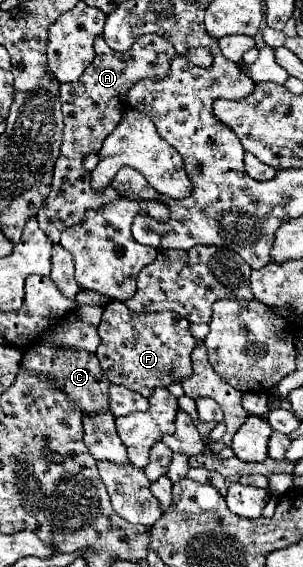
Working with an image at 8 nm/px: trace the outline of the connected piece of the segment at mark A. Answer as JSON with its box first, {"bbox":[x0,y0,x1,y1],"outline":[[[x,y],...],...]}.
{"bbox":[38,34,176,244],"outline":[[[146,34],[138,38],[128,52],[112,50],[102,36],[94,40],[96,58],[84,70],[84,74],[76,82],[60,84],[60,102],[64,114],[64,136],[60,146],[60,158],[54,164],[54,176],[50,184],[50,192],[44,200],[44,206],[38,210],[38,224],[50,236],[54,244],[60,242],[60,234],[66,228],[82,224],[86,210],[98,210],[104,204],[120,198],[116,190],[102,190],[96,192],[90,184],[90,172],[82,166],[82,158],[98,152],[102,140],[118,126],[126,108],[128,90],[142,78],[160,80],[168,74],[168,62],[176,56],[172,44],[160,38],[158,34]]]}

